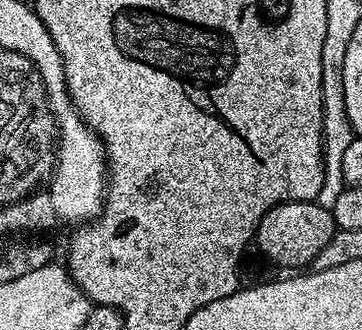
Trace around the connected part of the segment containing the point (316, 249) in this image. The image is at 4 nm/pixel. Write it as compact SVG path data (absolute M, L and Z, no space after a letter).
M289 201L274 205L274 209L270 209L258 225L254 236L255 246L277 268L307 268L314 261L314 257L322 253L322 249L330 242L330 237L334 237L338 230L331 210L322 204L320 201Z

